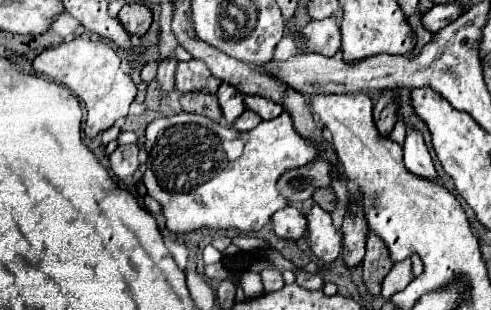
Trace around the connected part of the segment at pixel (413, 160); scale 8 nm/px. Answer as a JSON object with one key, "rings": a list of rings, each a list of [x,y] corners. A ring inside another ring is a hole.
{"rings":[[[409,130],[407,132],[407,140],[403,146],[405,152],[405,168],[411,174],[417,174],[419,178],[427,178],[427,180],[435,180],[437,172],[435,166],[431,162],[431,156],[427,152],[427,146],[423,142],[423,136],[417,130]]]}

